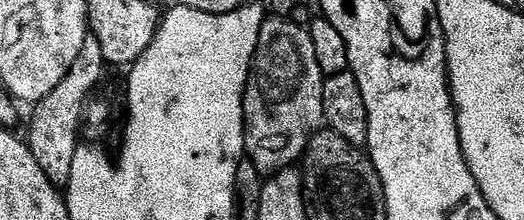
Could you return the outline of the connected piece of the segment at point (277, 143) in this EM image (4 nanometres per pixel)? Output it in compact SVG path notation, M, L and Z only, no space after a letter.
M273 16L265 20L252 60L252 70L248 72L248 86L244 88L244 151L247 160L254 163L261 175L279 173L281 169L295 166L304 156L308 138L324 125L324 72L318 67L314 43L307 28L303 24L295 25L294 22L287 17Z

